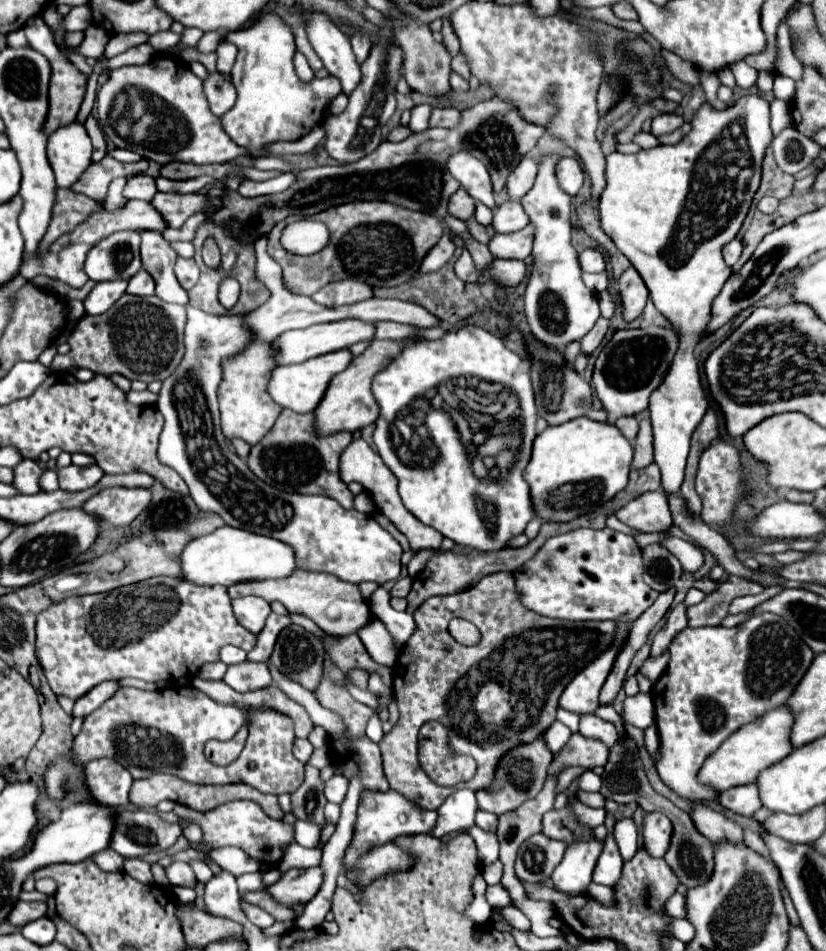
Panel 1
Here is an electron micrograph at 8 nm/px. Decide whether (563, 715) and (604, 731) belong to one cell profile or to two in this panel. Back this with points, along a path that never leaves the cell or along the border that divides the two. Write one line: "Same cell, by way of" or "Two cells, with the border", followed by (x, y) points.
Two cells, with the border (578, 733), (581, 715)

